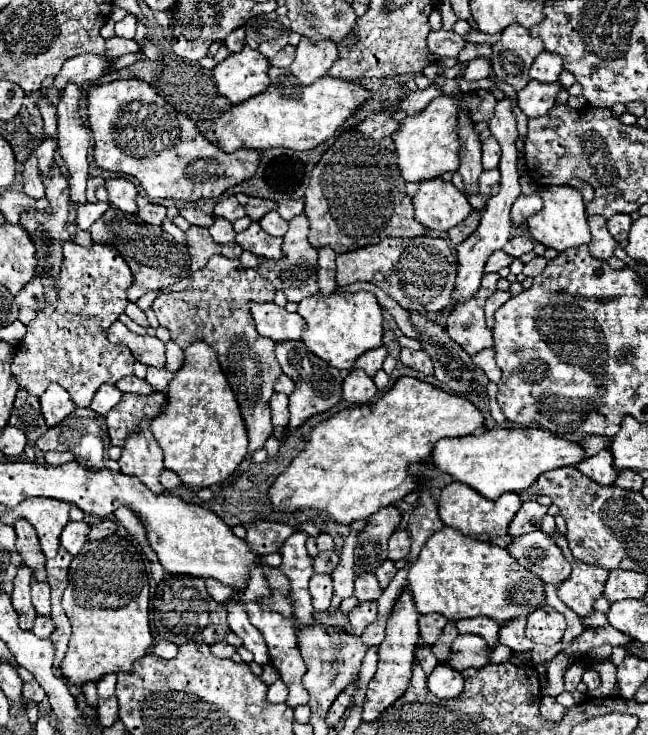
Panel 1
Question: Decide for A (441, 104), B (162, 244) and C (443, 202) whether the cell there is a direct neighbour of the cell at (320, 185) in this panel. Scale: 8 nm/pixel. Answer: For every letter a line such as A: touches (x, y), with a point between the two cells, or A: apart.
A: touches (395, 151)
B: apart
C: touches (415, 217)

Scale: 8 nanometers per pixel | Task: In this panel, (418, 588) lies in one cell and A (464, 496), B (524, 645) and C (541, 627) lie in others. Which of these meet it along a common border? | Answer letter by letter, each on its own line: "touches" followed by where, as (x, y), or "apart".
A: touches (466, 535)
B: touches (512, 618)
C: touches (535, 609)

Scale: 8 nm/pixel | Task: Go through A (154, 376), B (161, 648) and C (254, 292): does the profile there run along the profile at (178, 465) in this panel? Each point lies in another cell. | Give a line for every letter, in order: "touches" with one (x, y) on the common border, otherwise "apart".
A: touches (168, 382)
B: apart
C: touches (232, 391)

